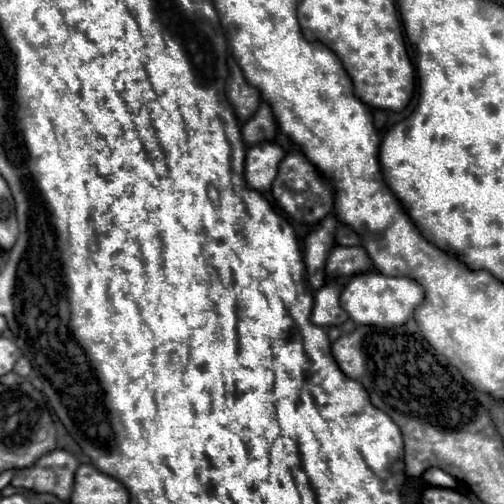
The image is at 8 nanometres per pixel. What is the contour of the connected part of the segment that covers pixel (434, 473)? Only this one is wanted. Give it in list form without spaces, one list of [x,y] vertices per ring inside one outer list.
[[[429,468],[427,469],[423,477],[427,483],[435,487],[448,487],[448,489],[456,489],[456,479],[450,477],[448,473],[442,471],[440,468]]]

